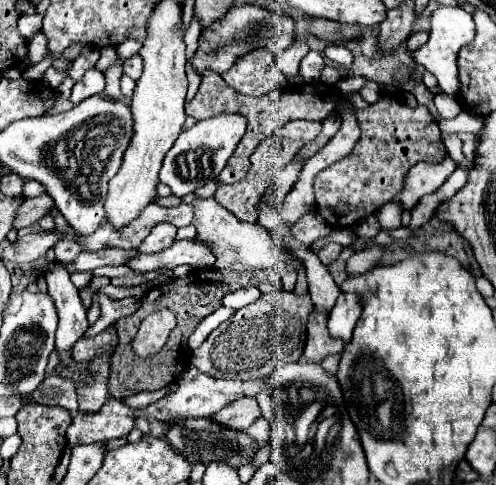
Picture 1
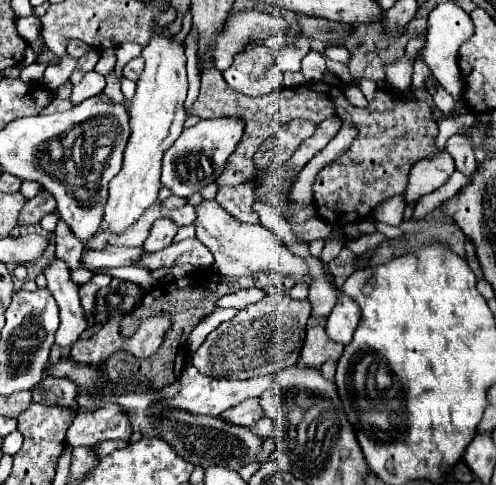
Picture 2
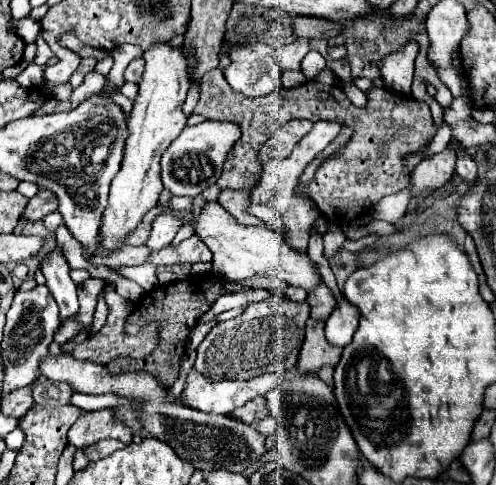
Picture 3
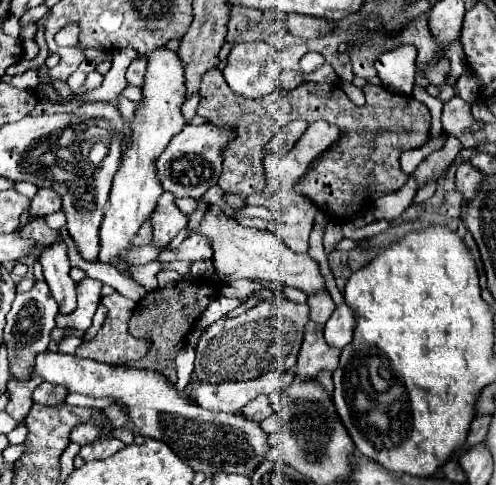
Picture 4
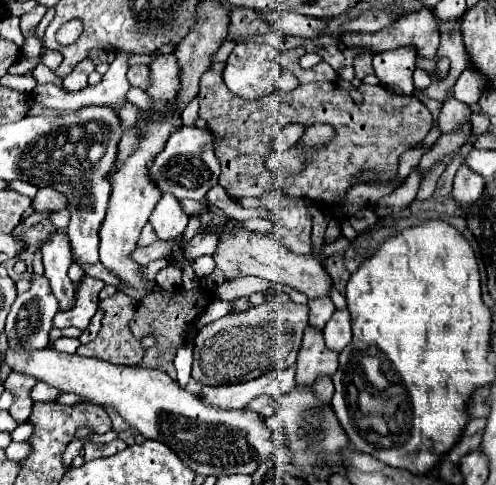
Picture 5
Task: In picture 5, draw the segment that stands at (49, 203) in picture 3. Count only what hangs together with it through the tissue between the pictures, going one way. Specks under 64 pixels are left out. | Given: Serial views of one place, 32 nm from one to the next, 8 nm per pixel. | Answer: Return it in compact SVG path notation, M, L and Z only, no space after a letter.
M48 186L48 188L38 190L38 194L32 200L32 206L38 212L44 212L44 210L60 212L60 210L68 208L68 200L66 200L66 196L62 192L56 192L52 186Z

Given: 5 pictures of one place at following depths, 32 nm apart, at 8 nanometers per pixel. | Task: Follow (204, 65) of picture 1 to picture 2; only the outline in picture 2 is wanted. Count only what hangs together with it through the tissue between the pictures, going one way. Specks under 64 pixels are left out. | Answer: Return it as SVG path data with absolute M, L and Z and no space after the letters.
M244 10L244 12L238 12L236 16L232 16L226 26L224 26L224 32L220 34L220 38L214 42L214 50L210 52L216 60L216 68L218 70L226 70L230 64L232 64L232 56L240 50L244 50L248 46L248 42L254 42L254 44L262 44L266 42L270 48L280 50L284 44L286 44L286 32L288 24L284 22L284 18L280 16L270 16L270 14L262 14L262 12L256 12L256 10Z

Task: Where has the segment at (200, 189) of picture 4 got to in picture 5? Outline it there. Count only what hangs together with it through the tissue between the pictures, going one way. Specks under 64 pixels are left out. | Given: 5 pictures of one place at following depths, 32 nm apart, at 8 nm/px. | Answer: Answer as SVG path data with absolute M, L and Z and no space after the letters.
M180 126L176 132L172 132L164 150L156 154L148 168L148 174L162 192L172 192L178 200L192 198L196 202L202 202L206 192L214 184L218 184L220 176L220 164L214 156L214 134L210 130Z

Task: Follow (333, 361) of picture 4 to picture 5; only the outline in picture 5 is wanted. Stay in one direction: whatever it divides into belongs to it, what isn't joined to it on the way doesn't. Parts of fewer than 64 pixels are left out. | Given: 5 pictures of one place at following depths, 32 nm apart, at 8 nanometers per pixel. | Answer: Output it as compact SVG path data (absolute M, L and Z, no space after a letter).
M308 326L304 332L302 348L298 352L296 384L300 388L308 388L320 376L334 376L336 368L338 368L338 354L326 348L320 330Z

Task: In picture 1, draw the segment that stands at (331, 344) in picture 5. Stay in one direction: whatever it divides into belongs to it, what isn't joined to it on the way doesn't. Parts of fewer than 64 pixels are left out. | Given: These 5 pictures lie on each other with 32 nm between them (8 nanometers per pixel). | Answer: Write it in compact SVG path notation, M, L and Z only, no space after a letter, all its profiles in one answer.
M340 292L336 306L332 308L332 312L328 316L330 336L348 344L352 340L352 332L354 332L354 326L356 326L360 314L362 314L362 308L360 308L360 302L356 300L356 296Z

